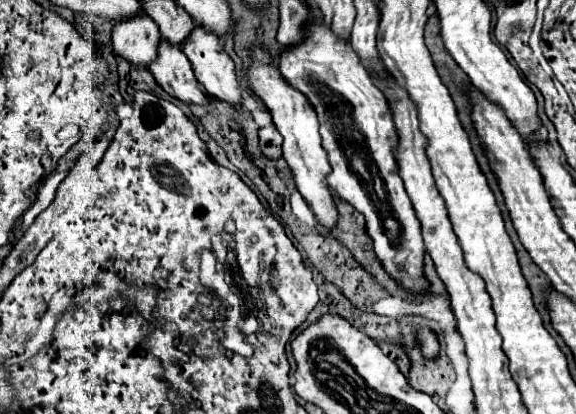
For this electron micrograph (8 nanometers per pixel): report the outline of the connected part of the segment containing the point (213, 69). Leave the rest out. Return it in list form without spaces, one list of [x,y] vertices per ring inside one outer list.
[[[195,23],[191,35],[187,37],[187,43],[183,45],[183,53],[191,61],[195,77],[199,79],[199,83],[211,97],[223,99],[231,105],[241,105],[241,85],[239,85],[239,79],[235,73],[235,65],[233,65],[231,57],[225,53],[217,35],[211,35],[205,27],[199,27],[199,23]]]

